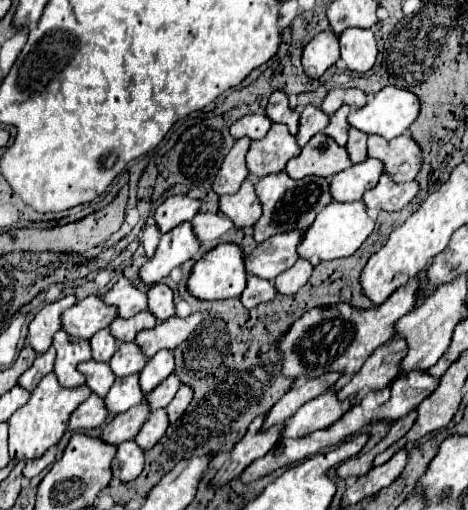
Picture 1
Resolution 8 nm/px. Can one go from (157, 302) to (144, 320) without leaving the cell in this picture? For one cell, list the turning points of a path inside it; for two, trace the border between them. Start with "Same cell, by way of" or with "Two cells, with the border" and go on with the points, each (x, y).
Two cells, with the border (146, 310), (148, 310), (152, 315), (154, 315), (155, 320), (157, 322)

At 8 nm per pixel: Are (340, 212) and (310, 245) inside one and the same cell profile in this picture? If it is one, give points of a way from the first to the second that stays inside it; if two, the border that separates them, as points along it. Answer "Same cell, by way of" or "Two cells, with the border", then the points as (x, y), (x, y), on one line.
Same cell, by way of (328, 231)

